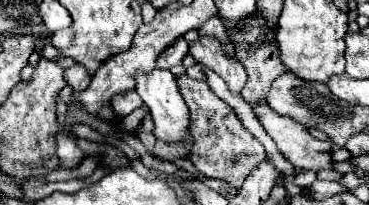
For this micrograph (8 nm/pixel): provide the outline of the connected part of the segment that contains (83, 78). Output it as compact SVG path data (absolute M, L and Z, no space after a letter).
M73 65L73 67L65 69L65 81L67 81L67 85L73 87L73 91L83 91L83 89L87 89L91 75L81 65Z

